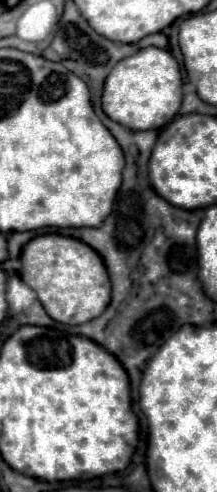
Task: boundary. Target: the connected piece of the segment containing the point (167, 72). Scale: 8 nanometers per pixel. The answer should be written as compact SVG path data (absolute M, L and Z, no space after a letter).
M149 46L115 64L113 72L105 80L103 98L101 98L103 112L111 120L131 130L163 128L179 112L181 96L183 96L181 86L183 86L183 80L181 80L179 64L171 56L171 52Z

